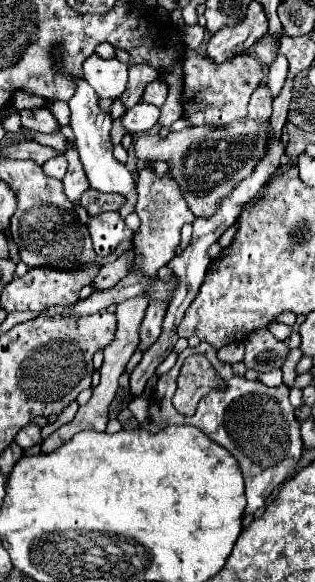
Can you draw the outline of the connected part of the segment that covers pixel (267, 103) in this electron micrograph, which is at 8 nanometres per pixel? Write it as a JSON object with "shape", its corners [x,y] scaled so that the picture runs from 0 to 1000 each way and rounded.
{"shape":[[[829,143],[803,163],[797,163],[797,174],[790,174],[790,198],[784,201],[803,201],[816,208],[835,208],[848,201],[860,201],[867,194],[867,163],[860,163],[860,153],[848,149],[848,143]]]}

